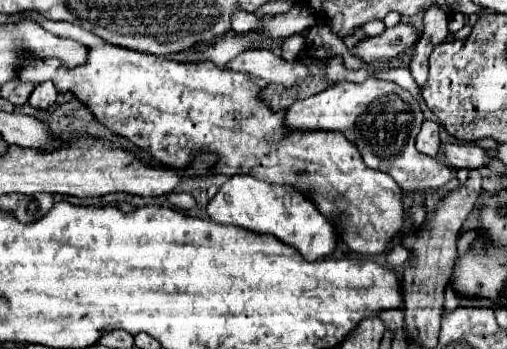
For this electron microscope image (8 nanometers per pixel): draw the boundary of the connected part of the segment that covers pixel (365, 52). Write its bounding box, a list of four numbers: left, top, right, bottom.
[352,24,422,62]

